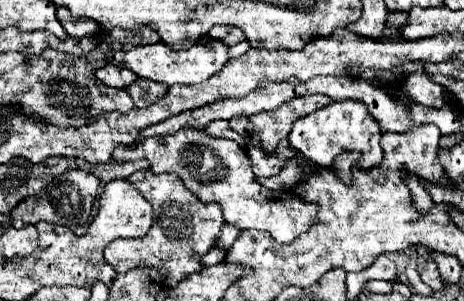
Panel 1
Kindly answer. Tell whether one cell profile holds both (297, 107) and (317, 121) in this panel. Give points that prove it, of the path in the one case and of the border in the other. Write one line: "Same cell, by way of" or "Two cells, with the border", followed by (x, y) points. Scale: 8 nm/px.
Two cells, with the border (286, 142), (293, 128), (293, 123), (298, 118), (303, 118), (312, 112), (317, 112), (328, 106), (328, 104), (332, 104), (332, 101)

